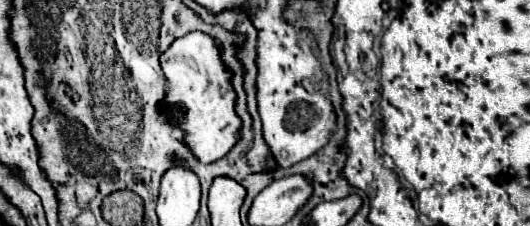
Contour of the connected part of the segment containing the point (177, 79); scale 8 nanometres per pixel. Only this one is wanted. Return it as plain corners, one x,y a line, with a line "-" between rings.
193,31
175,39
167,53
163,53
163,73
169,81
167,103
181,103
187,107
187,115
179,117
179,129
183,129
187,145
203,163
213,163
225,157
237,145
243,123
235,113
237,95
231,83
233,73
221,59
219,43
203,31

